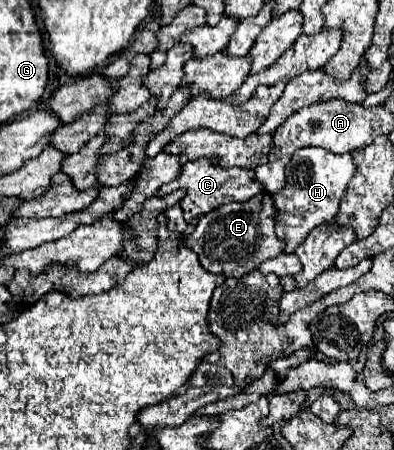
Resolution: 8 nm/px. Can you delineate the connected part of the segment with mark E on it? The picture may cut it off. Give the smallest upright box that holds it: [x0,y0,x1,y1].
[185,193,285,277]

